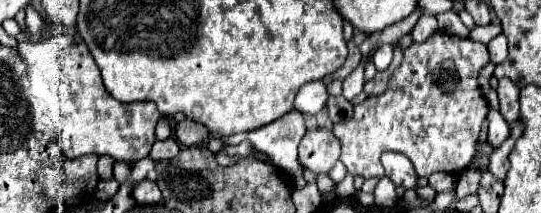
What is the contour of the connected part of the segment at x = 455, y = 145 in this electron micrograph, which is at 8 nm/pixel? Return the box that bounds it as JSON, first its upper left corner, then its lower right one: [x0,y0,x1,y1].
[334,31,490,179]

